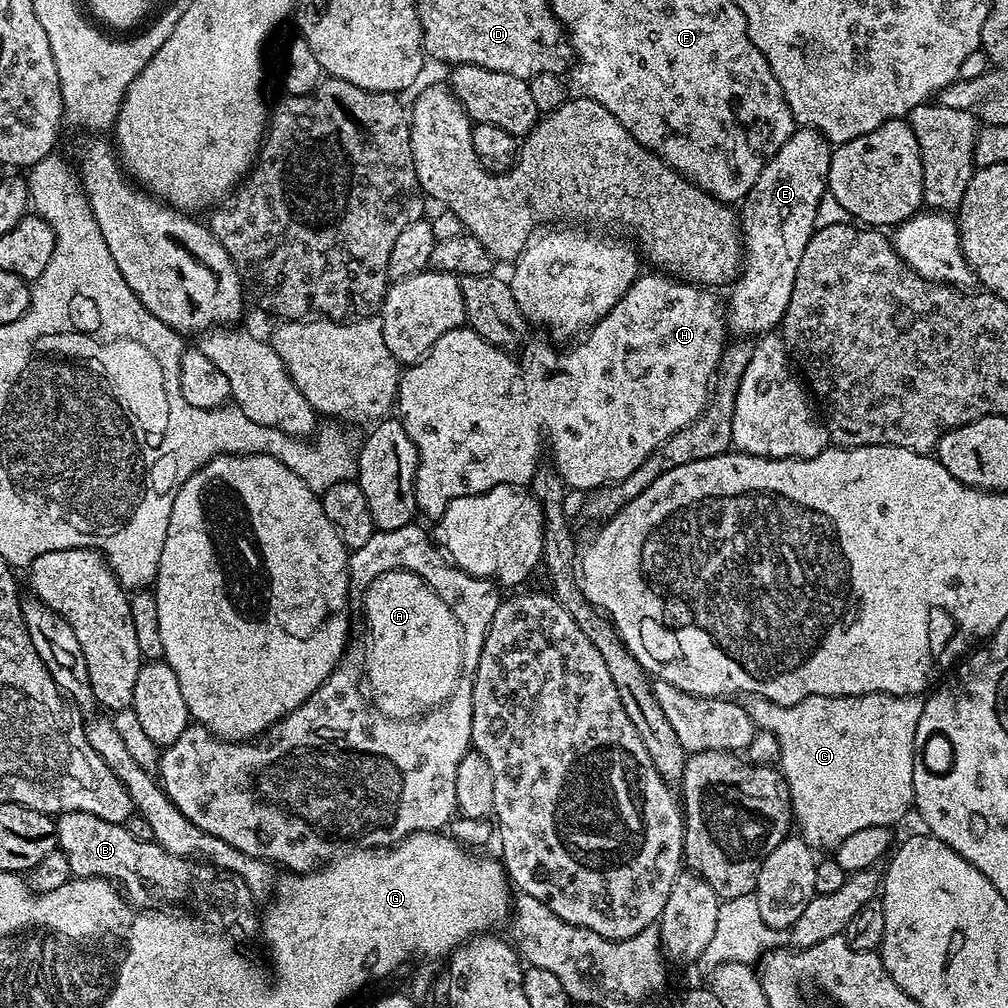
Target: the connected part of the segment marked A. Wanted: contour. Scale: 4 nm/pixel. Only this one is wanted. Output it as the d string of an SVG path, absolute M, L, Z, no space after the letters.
M413 522L393 532L377 530L366 546L355 549L349 555L351 587L364 588L364 624L368 627L368 637L364 640L362 650L341 657L336 668L322 686L314 690L310 698L306 698L306 702L247 742L222 740L201 724L192 722L186 730L182 730L174 743L161 751L158 779L164 793L183 816L190 818L190 822L197 824L206 834L222 838L222 842L234 846L242 854L257 856L269 862L277 860L288 867L285 869L289 873L303 874L319 869L322 862L329 859L328 840L353 840L356 846L387 850L414 832L440 832L447 829L444 827L451 822L452 816L457 815L455 783L458 782L458 762L462 762L472 742L472 677L476 674L484 639L494 618L494 610L498 610L500 605L502 592L491 579L477 578L449 562L437 541L431 536L432 541L427 530L418 525Z

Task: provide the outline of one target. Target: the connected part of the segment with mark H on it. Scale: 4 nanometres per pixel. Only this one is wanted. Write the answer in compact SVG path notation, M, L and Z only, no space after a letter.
M641 274L636 277L632 283L632 289L610 310L606 316L603 316L595 326L581 339L581 344L573 343L572 352L556 353L551 348L551 343L543 344L536 340L525 343L522 348L524 357L520 364L515 360L515 355L509 354L503 348L495 348L493 344L488 344L467 326L461 326L442 334L438 342L434 342L432 349L428 351L423 360L403 369L400 378L400 391L398 393L398 419L400 425L410 434L410 442L414 442L416 447L416 457L418 466L416 467L416 506L421 513L424 512L433 518L439 518L456 498L466 498L467 495L482 495L488 492L492 487L499 484L510 484L515 486L528 486L532 483L533 476L538 471L540 460L540 439L548 436L552 443L552 460L555 471L559 479L569 488L584 488L583 490L595 490L603 488L605 484L617 484L619 480L624 480L646 458L653 452L659 450L667 440L677 436L683 428L688 428L695 424L701 416L704 415L710 403L710 389L714 383L714 377L719 369L720 360L724 357L726 347L726 316L722 311L722 304L711 296L711 291L701 290L697 285L691 282L685 282L679 278L673 278L668 274L655 274L656 276L647 276Z

